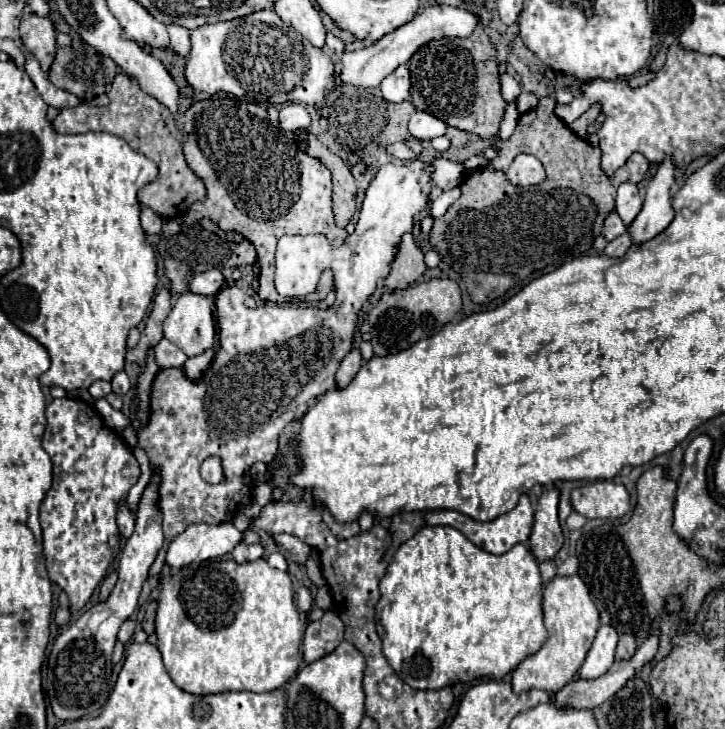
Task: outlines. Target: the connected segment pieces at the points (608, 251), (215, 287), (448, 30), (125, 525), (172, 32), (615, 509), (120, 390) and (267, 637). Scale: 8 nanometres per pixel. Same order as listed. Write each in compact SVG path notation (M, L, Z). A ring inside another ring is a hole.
M625 232L623 236L619 236L619 238L615 238L615 240L611 240L607 246L605 246L605 250L603 250L603 254L605 256L609 256L609 258L621 258L621 256L625 256L625 252L629 250L629 246L631 246L633 242L631 242L631 236L629 236L629 232Z
M207 270L207 272L203 272L203 274L197 274L197 276L191 280L189 290L195 292L195 294L203 294L203 296L215 296L215 294L221 290L223 282L225 282L225 278L223 278L221 272L217 272L217 270Z
M431 6L431 8L425 8L411 22L407 22L403 28L397 28L395 32L383 36L379 42L375 42L371 46L365 46L361 50L355 50L355 52L345 52L343 58L337 64L339 80L343 84L375 88L397 66L407 64L411 60L411 56L421 46L425 46L427 42L441 40L441 38L455 38L455 36L457 38L467 38L467 36L471 36L471 32L475 30L477 24L479 24L479 16L469 12L469 10L461 10L461 8L453 8L453 6Z
M123 500L123 502L119 504L119 512L117 512L117 526L119 526L119 532L125 534L125 536L129 536L129 534L133 532L133 528L135 528L135 518L137 518L137 512L129 510L127 500Z
M171 24L167 26L169 33L170 45L169 47L177 54L187 57L189 55L189 48L191 48L191 32L183 26L177 26L177 24Z
M597 480L571 492L573 510L587 518L621 518L629 512L629 494L623 484Z
M125 372L115 374L113 380L111 380L111 386L113 386L113 392L117 392L117 394L125 394L125 392L131 388L131 384L129 384L129 376L127 376Z
M265 558L245 564L207 560L179 568L163 584L155 632L171 680L181 690L201 696L231 690L271 692L281 688L299 670L305 624L293 604L293 584L287 572L271 568Z

